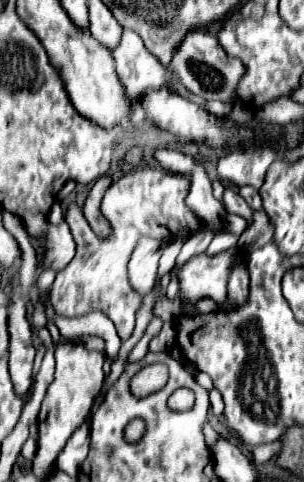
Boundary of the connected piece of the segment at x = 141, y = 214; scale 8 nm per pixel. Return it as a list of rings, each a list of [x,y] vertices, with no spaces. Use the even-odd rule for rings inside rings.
[[[143,168],[125,174],[113,182],[105,194],[105,218],[113,228],[113,236],[109,240],[97,240],[81,212],[81,206],[71,204],[63,218],[69,224],[77,252],[73,260],[61,272],[57,272],[51,288],[51,304],[57,314],[71,318],[91,310],[101,310],[115,322],[117,334],[121,342],[125,342],[135,328],[135,316],[143,304],[143,296],[127,278],[127,262],[137,238],[143,234],[159,242],[171,242],[177,236],[191,238],[199,230],[209,228],[209,224],[185,204],[187,194],[187,174],[173,174],[163,168]]]

